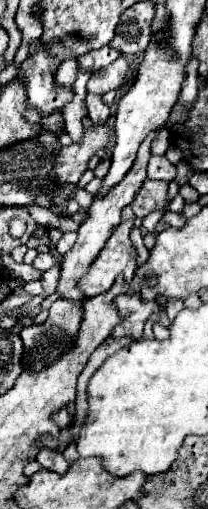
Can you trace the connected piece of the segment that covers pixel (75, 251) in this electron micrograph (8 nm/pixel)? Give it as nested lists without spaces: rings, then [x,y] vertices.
[[[154,130],[154,132],[142,142],[142,148],[138,150],[138,156],[136,156],[130,172],[126,172],[126,176],[124,176],[114,188],[110,188],[110,192],[106,192],[104,196],[100,196],[100,194],[94,196],[94,200],[92,200],[92,204],[90,204],[90,208],[88,208],[88,216],[86,216],[86,220],[84,220],[84,222],[80,224],[80,228],[78,228],[78,240],[76,240],[74,248],[64,256],[64,262],[62,262],[62,276],[60,276],[60,282],[58,282],[58,290],[62,292],[62,298],[74,300],[74,302],[84,300],[82,292],[76,290],[76,280],[88,270],[90,262],[92,262],[92,260],[98,256],[98,252],[104,248],[108,236],[112,234],[112,228],[114,228],[116,224],[120,224],[120,212],[122,212],[122,208],[128,206],[128,204],[134,200],[136,192],[140,190],[142,180],[146,178],[146,164],[148,164],[148,158],[150,158],[150,144],[152,144],[152,140],[154,140],[156,134],[158,134],[158,130]]]

